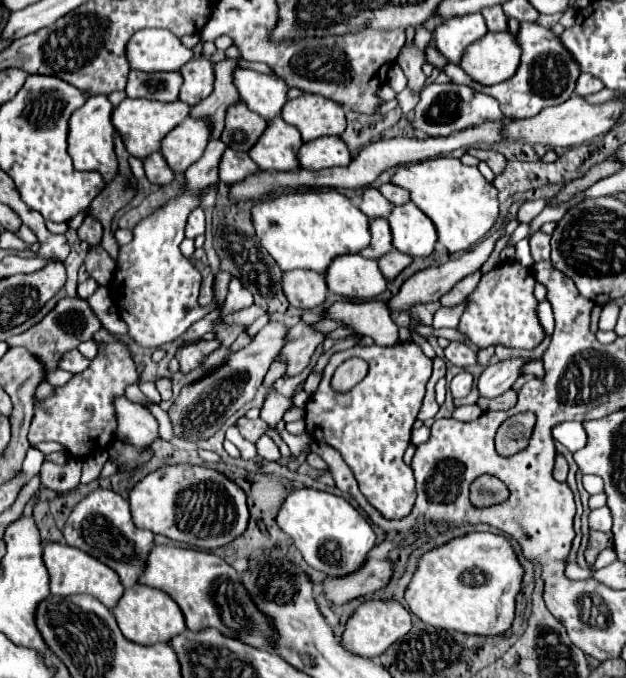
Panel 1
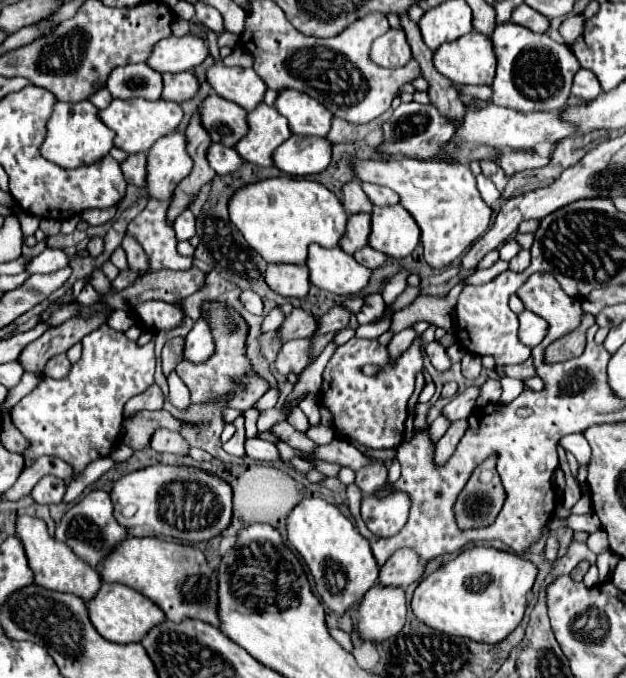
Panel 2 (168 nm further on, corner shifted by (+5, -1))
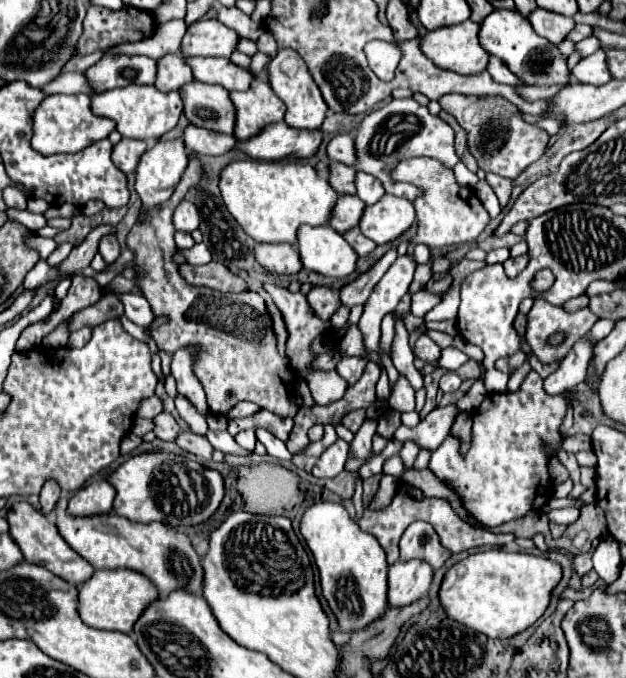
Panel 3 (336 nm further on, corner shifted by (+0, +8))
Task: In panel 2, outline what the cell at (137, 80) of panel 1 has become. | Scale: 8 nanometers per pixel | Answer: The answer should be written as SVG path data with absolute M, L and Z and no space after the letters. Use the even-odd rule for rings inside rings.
M145 63L125 65L113 69L107 79L107 89L117 99L143 97L147 101L157 101L163 93L163 75Z

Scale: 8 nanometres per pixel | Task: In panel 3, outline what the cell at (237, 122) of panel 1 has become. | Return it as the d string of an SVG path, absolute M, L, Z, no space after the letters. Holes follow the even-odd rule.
M192 80L178 92L184 102L184 116L190 120L190 124L222 134L234 132L236 112L228 90Z

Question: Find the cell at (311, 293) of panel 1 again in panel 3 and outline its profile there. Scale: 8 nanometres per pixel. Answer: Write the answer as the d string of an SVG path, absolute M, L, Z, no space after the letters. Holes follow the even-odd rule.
M256 244L254 258L270 274L296 274L302 268L296 246L292 244Z

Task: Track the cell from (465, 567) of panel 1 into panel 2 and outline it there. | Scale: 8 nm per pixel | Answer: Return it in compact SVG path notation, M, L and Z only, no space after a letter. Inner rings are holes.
M475 545L469 549L463 549L455 559L445 561L435 573L421 579L413 599L411 609L419 621L429 625L431 629L437 629L441 633L469 637L481 643L499 643L503 641L523 619L525 605L527 605L527 593L531 591L537 577L537 567L509 551L501 551L495 547L483 547Z

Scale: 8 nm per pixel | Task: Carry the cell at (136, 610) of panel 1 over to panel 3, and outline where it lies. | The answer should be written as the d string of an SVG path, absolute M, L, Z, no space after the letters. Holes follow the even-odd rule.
M128 568L116 570L96 570L92 578L78 586L78 614L80 618L98 630L118 630L118 632L132 632L134 622L140 618L144 608L158 598L158 590L154 584L142 576L140 572Z

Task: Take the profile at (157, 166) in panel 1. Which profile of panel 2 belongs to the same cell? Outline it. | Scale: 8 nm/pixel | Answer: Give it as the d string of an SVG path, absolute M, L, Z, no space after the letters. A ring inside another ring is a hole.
M145 153L129 155L121 163L121 169L123 169L123 175L125 175L127 183L133 183L137 187L147 185L147 155Z

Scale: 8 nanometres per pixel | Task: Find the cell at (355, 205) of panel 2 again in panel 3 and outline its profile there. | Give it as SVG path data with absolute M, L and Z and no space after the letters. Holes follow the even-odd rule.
M338 162L330 164L330 186L338 194L356 194L354 176L356 176L356 170L352 166L344 166Z

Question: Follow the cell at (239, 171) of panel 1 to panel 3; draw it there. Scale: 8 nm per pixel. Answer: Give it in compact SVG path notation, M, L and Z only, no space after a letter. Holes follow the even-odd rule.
M192 124L186 126L182 140L184 140L184 146L190 152L210 154L210 156L220 156L220 154L232 150L234 142L236 142L234 136L220 134L220 132L210 132L210 130L204 130L204 128L196 128Z

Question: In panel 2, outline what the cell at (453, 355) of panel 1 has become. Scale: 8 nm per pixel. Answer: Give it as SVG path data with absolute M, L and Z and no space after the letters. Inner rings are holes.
M437 341L425 345L425 353L429 355L429 359L437 371L447 371L451 367L451 357L447 355L447 349L441 349L441 345L437 345Z

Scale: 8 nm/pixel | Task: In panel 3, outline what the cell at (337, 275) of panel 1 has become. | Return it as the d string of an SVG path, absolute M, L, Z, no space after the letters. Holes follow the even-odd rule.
M302 226L298 228L298 254L306 270L324 276L348 276L356 268L356 252L330 226Z

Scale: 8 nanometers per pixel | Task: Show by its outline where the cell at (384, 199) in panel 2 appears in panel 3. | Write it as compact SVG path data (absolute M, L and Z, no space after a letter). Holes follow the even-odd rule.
M358 172L356 174L356 196L364 202L364 204L376 204L382 196L384 196L384 188L380 184L380 180L376 180L374 176L370 174L364 174L364 172Z

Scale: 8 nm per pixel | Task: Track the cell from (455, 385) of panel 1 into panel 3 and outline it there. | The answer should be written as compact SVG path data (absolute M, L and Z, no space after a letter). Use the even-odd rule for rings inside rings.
M446 372L446 374L440 378L440 390L442 390L442 392L456 392L460 384L462 384L462 380L460 380L454 372Z

